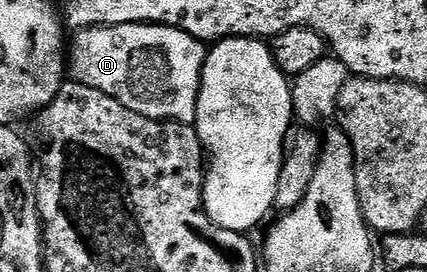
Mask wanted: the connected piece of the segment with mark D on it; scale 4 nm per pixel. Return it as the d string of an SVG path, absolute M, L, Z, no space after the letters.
M106 24L76 31L74 36L75 41L69 44L69 76L74 83L101 90L145 118L194 125L203 63L208 54L204 41L164 24Z

